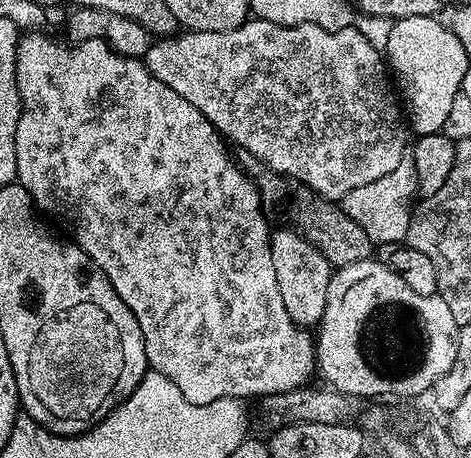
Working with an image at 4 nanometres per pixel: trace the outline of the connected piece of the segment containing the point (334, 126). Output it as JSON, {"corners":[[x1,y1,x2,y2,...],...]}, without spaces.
{"corners":[[248,19,244,25,233,31,183,31,178,35,156,40,141,60,152,75,161,79,161,83,173,87,173,91,177,91,181,99,189,99,189,103,193,103,193,107,197,107,197,111,201,111,201,115,205,115,205,119,209,119,209,123,213,123,215,130,223,134,232,146,240,145,238,148,242,152,252,153,258,161,268,165,275,173,284,173,286,177,297,179,315,193,320,193,322,197,328,197,336,203,342,202,349,191,365,184,376,183,377,179,396,171,401,159,408,156,409,129,405,124,405,113,401,108,401,101,384,54,375,49,373,43,369,43,369,39,361,30,354,27,336,30,316,25,285,27,262,19]]}

